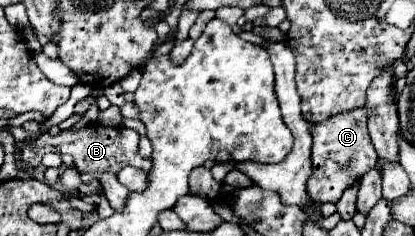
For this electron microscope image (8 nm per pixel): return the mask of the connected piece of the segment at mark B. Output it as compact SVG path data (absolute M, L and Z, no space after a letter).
M84 126L80 130L64 130L58 134L48 134L44 132L40 138L22 144L18 148L18 160L24 164L24 168L32 170L40 166L40 160L46 152L54 152L58 150L60 154L70 154L74 156L74 164L82 174L82 182L88 184L92 180L102 178L100 172L110 172L110 174L118 174L124 166L134 166L134 168L142 168L146 172L150 172L152 168L152 160L150 158L142 158L138 154L138 138L140 134L136 130L130 128L108 128L108 126Z

